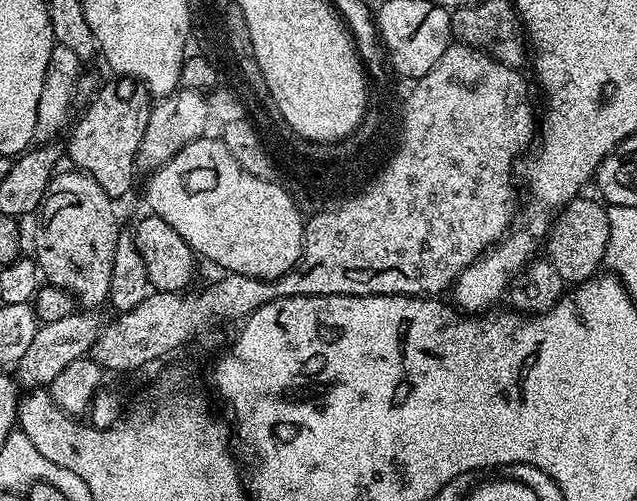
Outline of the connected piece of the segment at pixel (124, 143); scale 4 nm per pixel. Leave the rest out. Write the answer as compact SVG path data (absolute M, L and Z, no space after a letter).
M111 82L96 89L87 111L70 127L71 139L67 142L70 165L84 174L93 176L112 200L119 200L122 194L131 190L131 177L137 174L137 151L149 124L152 99L146 90L134 85L119 87Z

